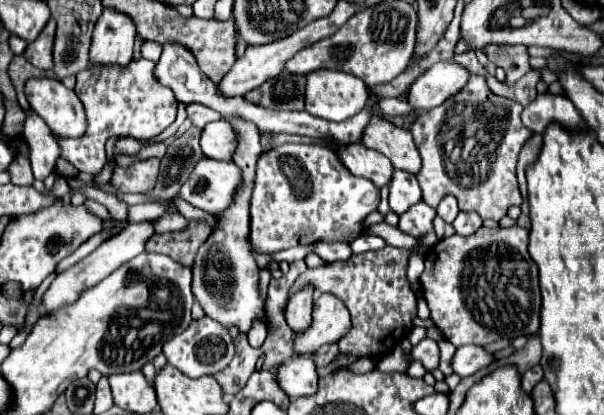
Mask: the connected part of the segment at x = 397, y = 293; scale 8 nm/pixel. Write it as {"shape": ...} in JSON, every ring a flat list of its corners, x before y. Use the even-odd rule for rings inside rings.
{"shape":[[386,245,378,251,352,255,346,261,326,263,318,269,304,271,290,287,288,297,308,285,320,291,332,291,346,303,352,315,352,329,338,341,340,355,368,357,378,361,402,343,402,339,410,333,412,321,416,317,416,295,406,279,408,257,410,251]]}

